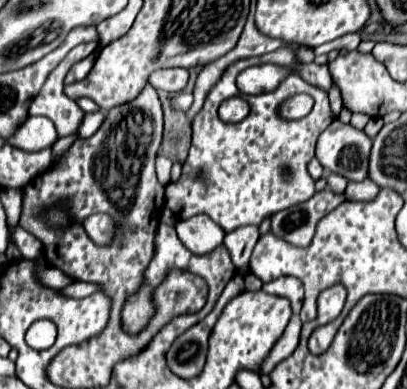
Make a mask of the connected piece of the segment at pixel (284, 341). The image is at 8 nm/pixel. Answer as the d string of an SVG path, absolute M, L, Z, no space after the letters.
M293 315L291 321L289 321L289 325L287 325L287 329L285 329L285 333L283 333L283 337L277 341L277 345L271 349L269 357L265 359L263 373L271 373L271 369L273 369L279 361L283 361L285 357L289 357L289 355L297 349L299 337L301 337L301 325L303 325L301 319L299 319L297 315Z

